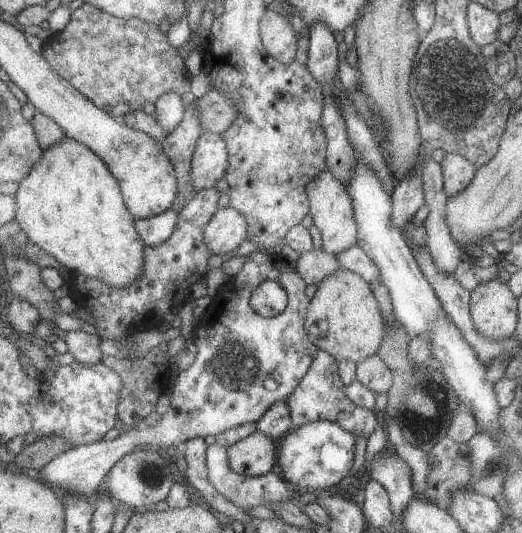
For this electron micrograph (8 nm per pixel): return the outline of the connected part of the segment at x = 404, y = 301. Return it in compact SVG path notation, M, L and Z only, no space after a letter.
M358 154L352 178L348 179L345 189L350 197L355 217L357 228L355 243L379 270L380 280L388 289L391 298L394 316L410 338L414 335L429 338L431 357L439 362L440 370L458 400L470 405L476 419L477 430L488 431L490 434L496 432L501 408L497 405L493 384L486 380L486 367L480 364L456 325L444 312L430 283L420 272L403 232L391 223L391 195L384 190L376 173L373 173L368 163Z

